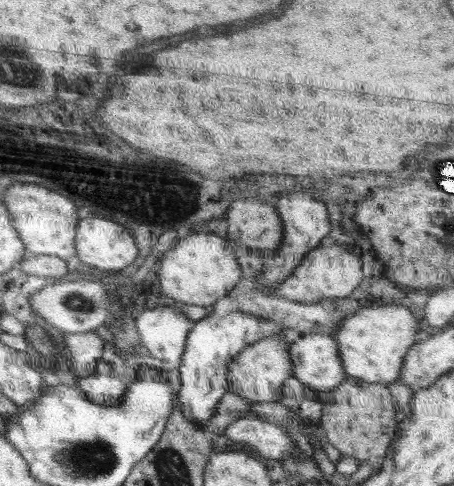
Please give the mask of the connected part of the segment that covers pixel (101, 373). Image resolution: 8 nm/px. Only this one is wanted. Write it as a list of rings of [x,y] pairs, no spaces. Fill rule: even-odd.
[[[99,358],[95,373],[85,378],[78,377],[76,386],[84,392],[87,400],[93,401],[95,404],[119,405],[128,388],[117,376],[112,376],[111,373],[112,364]]]

